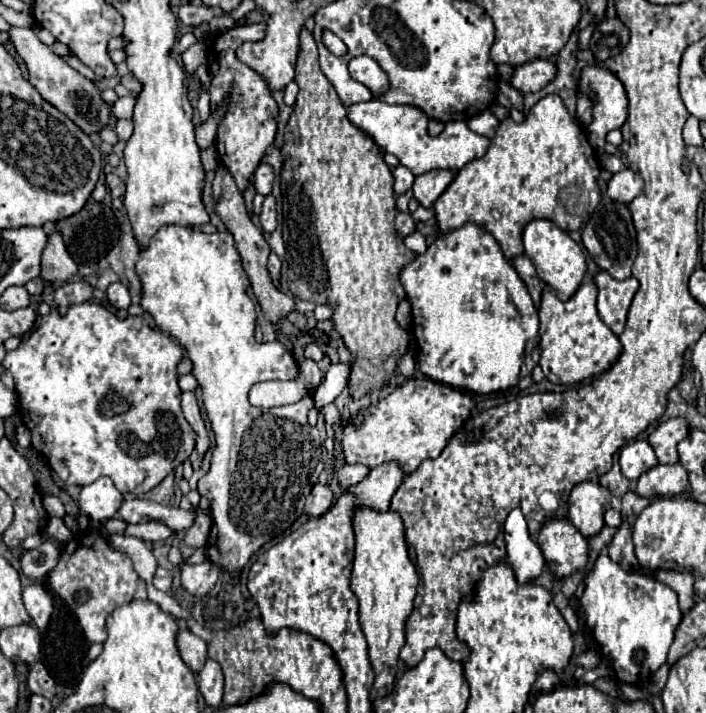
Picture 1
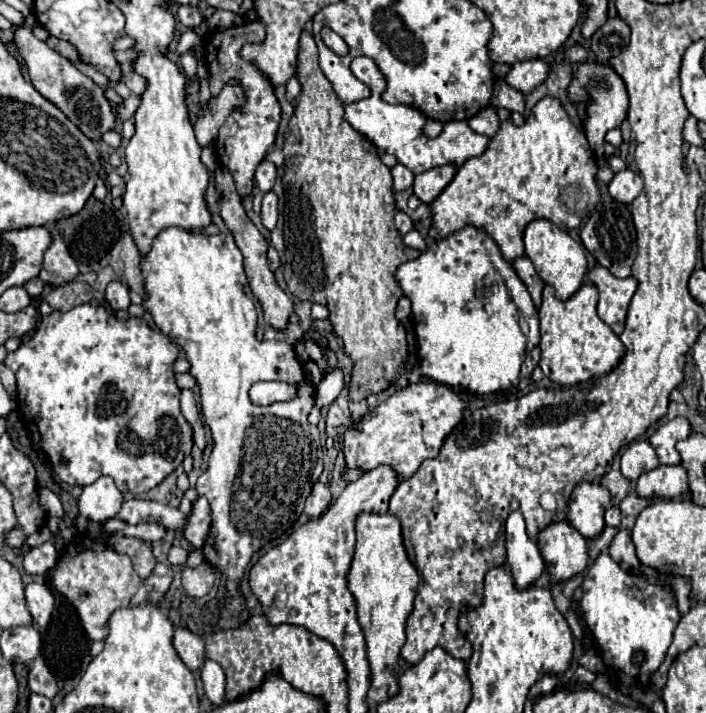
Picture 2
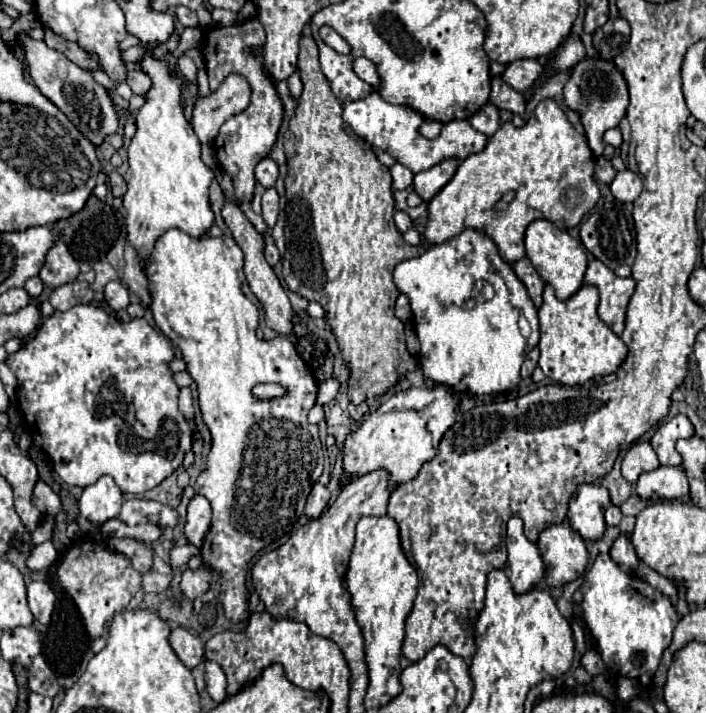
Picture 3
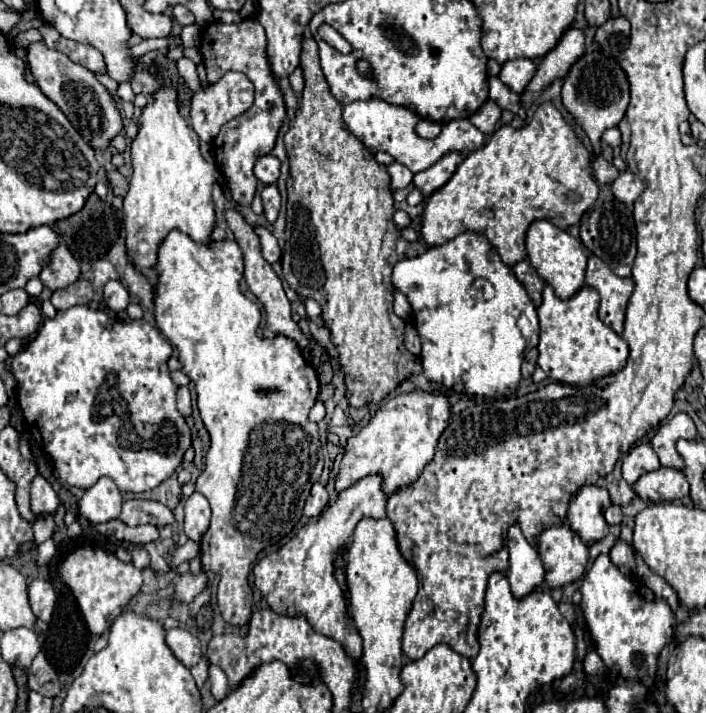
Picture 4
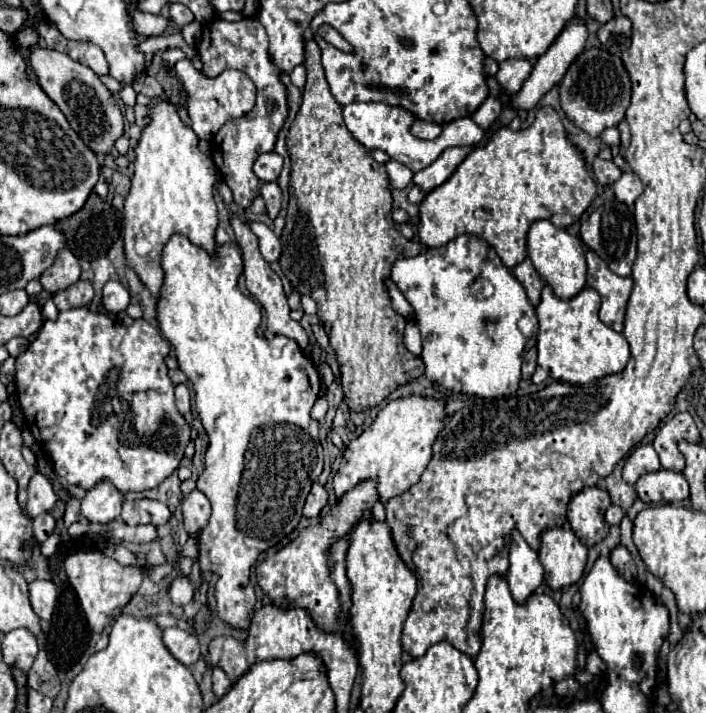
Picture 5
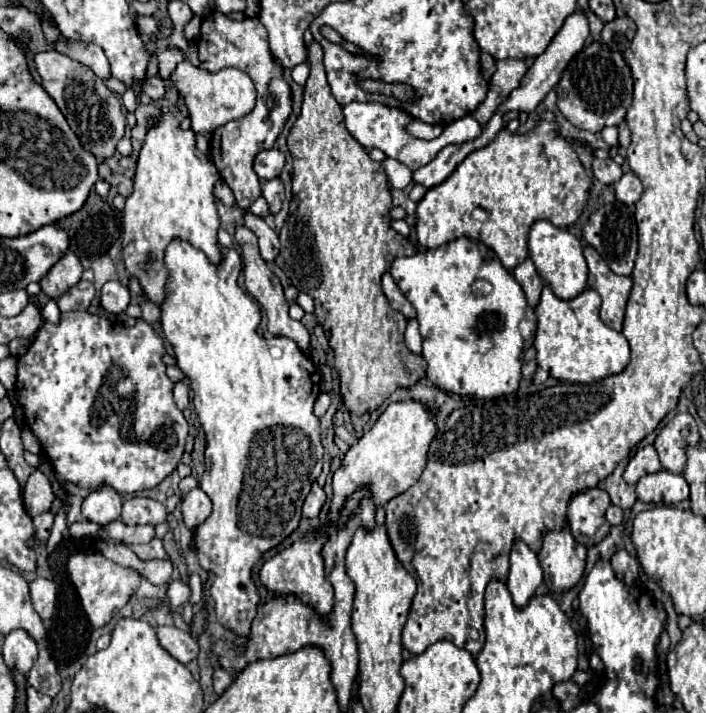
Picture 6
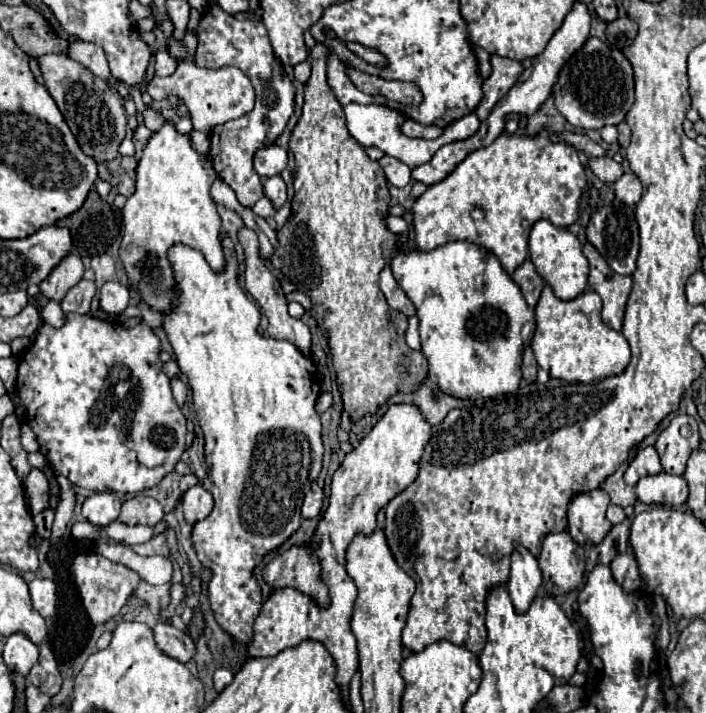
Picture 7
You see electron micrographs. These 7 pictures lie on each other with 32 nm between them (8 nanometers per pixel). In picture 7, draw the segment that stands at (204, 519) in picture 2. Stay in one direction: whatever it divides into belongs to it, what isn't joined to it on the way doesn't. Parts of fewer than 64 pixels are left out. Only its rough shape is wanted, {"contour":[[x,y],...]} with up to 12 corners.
{"contour":[[196,484],[182,496],[190,526],[212,512],[212,496]]}

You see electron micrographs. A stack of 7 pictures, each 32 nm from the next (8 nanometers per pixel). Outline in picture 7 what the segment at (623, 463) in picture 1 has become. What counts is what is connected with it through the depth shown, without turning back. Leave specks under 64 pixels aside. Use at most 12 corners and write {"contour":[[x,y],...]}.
{"contour":[[654,446],[640,448],[624,472],[630,486],[662,470]]}

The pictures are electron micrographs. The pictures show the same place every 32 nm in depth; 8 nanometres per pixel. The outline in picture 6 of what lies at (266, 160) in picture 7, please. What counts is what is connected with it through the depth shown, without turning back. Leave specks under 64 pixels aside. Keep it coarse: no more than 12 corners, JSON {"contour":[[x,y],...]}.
{"contour":[[264,150],[254,160],[260,180],[274,180],[284,168],[284,154]]}

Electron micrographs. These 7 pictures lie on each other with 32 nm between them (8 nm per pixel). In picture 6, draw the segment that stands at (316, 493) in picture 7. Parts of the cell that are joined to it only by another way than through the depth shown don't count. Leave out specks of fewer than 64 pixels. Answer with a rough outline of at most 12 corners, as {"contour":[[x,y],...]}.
{"contour":[[314,482],[302,514],[316,518],[326,502],[326,492]]}

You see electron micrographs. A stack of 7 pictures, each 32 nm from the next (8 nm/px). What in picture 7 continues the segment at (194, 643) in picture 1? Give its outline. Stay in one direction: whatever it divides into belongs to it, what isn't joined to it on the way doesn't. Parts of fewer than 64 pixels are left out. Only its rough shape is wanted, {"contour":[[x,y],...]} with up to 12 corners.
{"contour":[[156,624],[158,648],[186,664],[196,656],[188,632]]}

